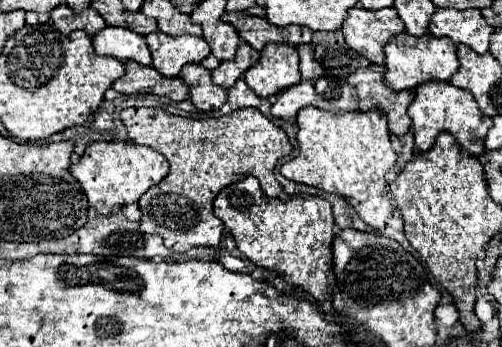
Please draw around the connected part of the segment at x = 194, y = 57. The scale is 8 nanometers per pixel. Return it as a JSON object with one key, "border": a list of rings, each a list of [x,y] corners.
{"border":[[[156,31],[146,35],[146,43],[152,51],[152,67],[166,77],[176,77],[186,63],[202,63],[202,59],[210,55],[208,43],[192,35],[170,37]]]}

